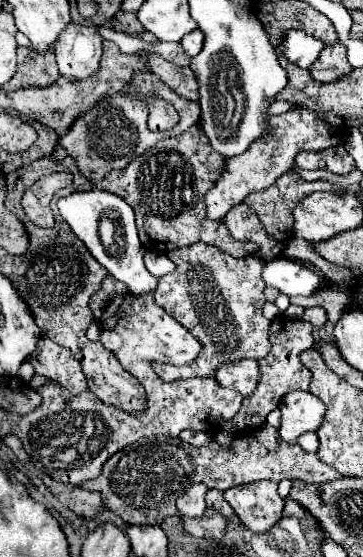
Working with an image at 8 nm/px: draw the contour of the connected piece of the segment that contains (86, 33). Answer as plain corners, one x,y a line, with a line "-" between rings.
71,23
55,43
59,73
69,79
85,79
99,69
103,37
99,27

